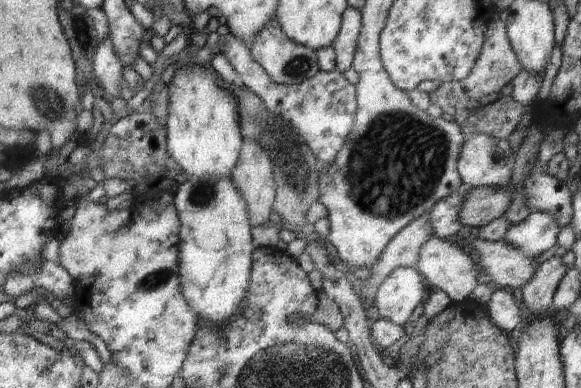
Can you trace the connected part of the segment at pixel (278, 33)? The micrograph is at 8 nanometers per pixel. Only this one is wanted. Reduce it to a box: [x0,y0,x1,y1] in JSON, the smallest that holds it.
[251,18,321,85]

